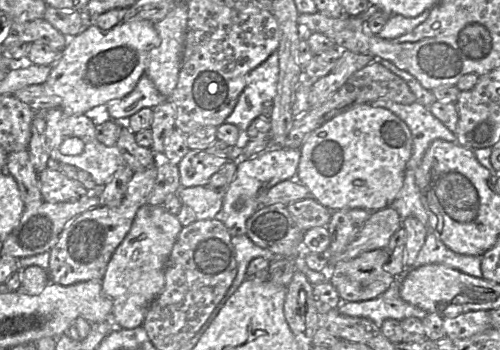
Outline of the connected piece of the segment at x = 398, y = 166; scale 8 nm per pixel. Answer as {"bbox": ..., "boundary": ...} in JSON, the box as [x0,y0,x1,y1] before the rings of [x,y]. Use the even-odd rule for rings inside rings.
{"bbox":[296,104,413,212],"boundary":[[[359,104],[341,114],[336,115],[331,120],[325,122],[323,125],[312,131],[305,138],[299,150],[300,161],[296,180],[308,188],[312,198],[331,211],[365,209],[374,212],[390,206],[400,192],[404,183],[406,165],[413,152],[413,137],[408,125],[390,110],[381,107],[374,107],[369,104]]]}

